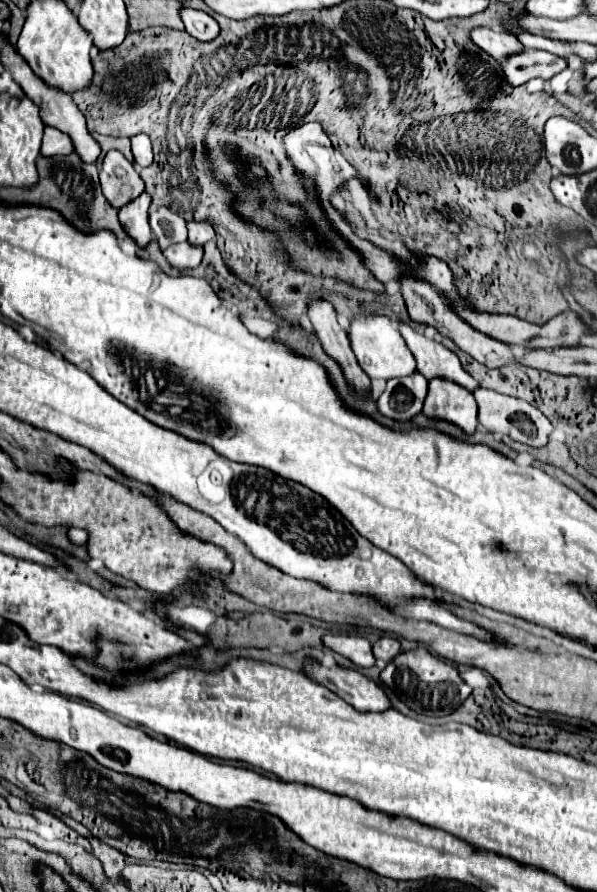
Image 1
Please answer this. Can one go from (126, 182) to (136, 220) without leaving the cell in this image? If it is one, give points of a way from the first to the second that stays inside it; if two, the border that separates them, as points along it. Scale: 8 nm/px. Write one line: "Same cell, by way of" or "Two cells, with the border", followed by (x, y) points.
Two cells, with the border (119, 210), (122, 209), (122, 207), (129, 205), (130, 201), (134, 201), (136, 197), (139, 197), (140, 195), (142, 195), (142, 193), (145, 192)

